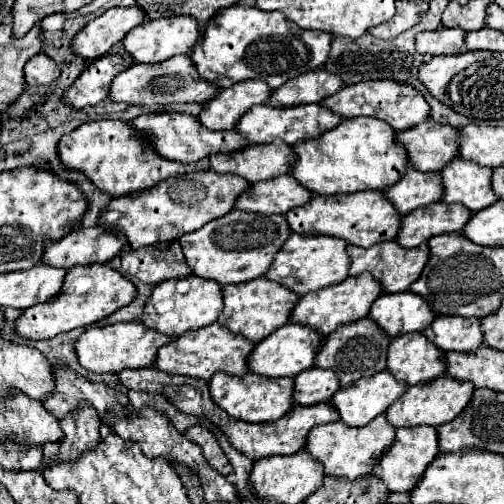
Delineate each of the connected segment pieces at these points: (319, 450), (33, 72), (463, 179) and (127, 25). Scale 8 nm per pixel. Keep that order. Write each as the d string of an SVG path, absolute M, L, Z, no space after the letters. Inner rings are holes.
M381 414L375 420L371 420L367 426L359 426L359 428L349 426L341 420L333 424L317 426L313 428L313 432L309 432L305 450L325 466L327 476L335 476L335 478L345 476L349 480L355 480L361 474L369 474L373 470L373 466L389 450L393 440L395 440L395 426L391 426L385 420L385 414Z
M37 54L29 60L29 64L25 64L25 80L29 86L51 84L57 78L59 78L59 68L45 54Z
M463 158L451 160L441 170L443 188L445 188L443 202L447 204L459 202L471 212L479 212L495 204L499 198L491 188L491 174L493 168L489 166L479 166Z
M139 6L109 8L99 18L91 20L73 40L73 50L85 60L97 60L105 56L115 44L119 44L135 26L145 22L145 12Z

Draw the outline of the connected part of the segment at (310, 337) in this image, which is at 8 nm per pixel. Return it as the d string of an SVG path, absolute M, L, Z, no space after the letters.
M285 324L283 328L279 328L277 332L273 332L271 336L267 336L263 342L259 342L255 346L255 350L249 354L249 368L255 374L261 376L269 376L269 378L281 378L281 376L297 376L299 372L307 370L313 366L313 360L321 348L323 336L303 324Z

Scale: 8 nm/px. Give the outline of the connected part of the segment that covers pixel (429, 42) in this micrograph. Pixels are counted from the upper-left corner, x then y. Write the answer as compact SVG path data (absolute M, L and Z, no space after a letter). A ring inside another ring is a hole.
M445 28L431 32L421 32L417 36L417 50L423 56L439 56L439 54L461 54L465 48L465 32L461 28Z

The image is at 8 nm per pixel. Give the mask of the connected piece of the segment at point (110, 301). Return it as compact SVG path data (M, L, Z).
M93 264L93 266L77 266L67 270L65 284L61 292L43 304L35 304L33 308L23 310L23 316L17 320L17 332L23 338L31 340L45 340L53 338L61 332L69 332L79 326L89 326L95 324L115 310L131 304L137 296L137 288L133 282L129 282L123 274L113 270L107 264Z

